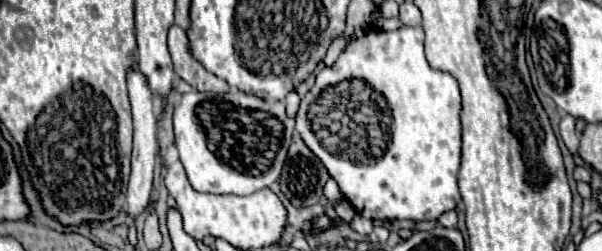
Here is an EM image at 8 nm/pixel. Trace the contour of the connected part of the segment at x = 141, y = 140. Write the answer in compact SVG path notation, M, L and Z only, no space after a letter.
M133 65L127 71L127 89L129 99L133 107L133 157L131 157L131 177L129 177L129 189L127 189L127 207L133 217L143 213L143 209L149 205L149 195L153 189L153 173L155 173L155 155L159 151L157 143L157 119L153 113L153 93L149 91L149 85L145 83L145 75L141 75L139 67Z

